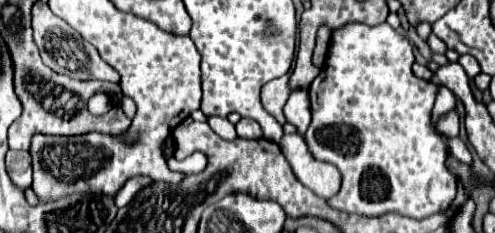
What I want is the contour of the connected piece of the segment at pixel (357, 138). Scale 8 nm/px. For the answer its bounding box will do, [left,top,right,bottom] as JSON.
[305,23,471,217]

